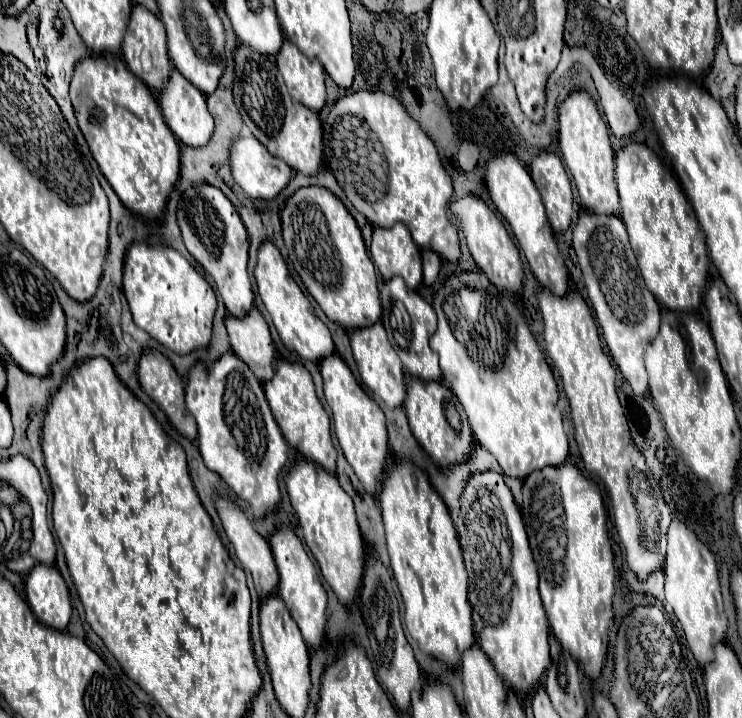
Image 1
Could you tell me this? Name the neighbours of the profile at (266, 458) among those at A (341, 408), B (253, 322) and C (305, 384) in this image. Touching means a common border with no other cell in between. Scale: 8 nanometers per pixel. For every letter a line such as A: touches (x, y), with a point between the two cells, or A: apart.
A: apart
B: touches (247, 365)
C: touches (274, 417)

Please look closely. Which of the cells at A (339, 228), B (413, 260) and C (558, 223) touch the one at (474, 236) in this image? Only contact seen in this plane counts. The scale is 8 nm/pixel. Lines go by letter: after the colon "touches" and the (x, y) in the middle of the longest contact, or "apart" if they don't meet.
A: apart
B: apart
C: apart

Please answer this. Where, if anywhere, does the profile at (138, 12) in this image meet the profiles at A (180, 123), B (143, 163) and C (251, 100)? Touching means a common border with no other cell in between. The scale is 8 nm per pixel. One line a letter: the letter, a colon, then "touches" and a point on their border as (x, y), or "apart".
A: touches (167, 80)
B: touches (135, 74)
C: apart

